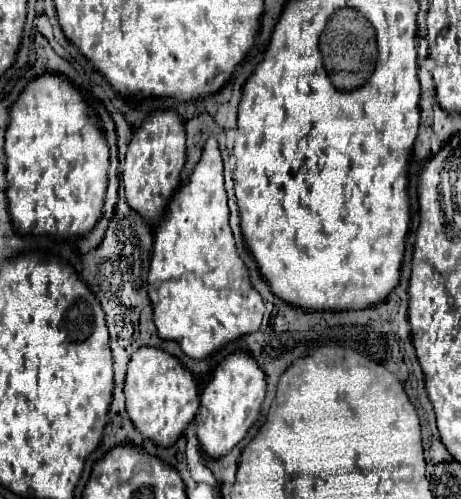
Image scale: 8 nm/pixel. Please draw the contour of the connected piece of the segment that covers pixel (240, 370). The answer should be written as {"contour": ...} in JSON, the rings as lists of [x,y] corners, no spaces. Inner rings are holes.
{"contour":[[[236,351],[222,359],[212,375],[212,381],[202,391],[200,409],[196,413],[196,435],[202,449],[210,457],[226,455],[236,443],[240,443],[252,423],[258,419],[266,395],[266,375],[258,367],[250,353]]]}

